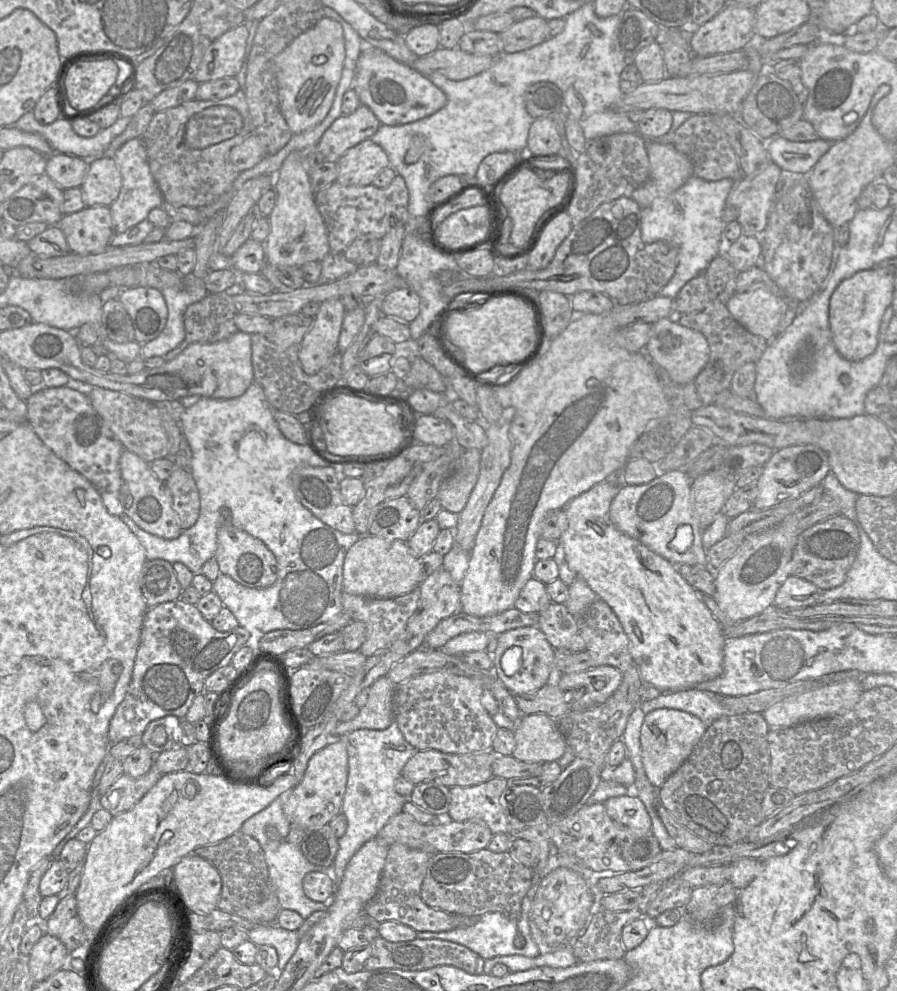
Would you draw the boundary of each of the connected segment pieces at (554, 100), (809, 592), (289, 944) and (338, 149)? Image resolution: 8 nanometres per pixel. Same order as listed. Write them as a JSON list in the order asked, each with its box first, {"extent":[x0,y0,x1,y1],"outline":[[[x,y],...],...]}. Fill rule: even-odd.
[{"extent":[526,82,564,119],"outline":[[[551,82],[531,85],[526,92],[526,110],[534,119],[564,110],[561,90]]]},{"extent":[773,576,821,609],"outline":[[[789,576],[779,587],[773,605],[783,609],[799,609],[820,603],[821,590],[802,578]]]},{"extent":[247,923,299,973],"outline":[[[276,923],[254,925],[247,932],[247,935],[248,940],[257,946],[269,945],[275,948],[278,954],[278,963],[272,973],[280,973],[284,969],[286,963],[296,951],[299,942],[296,931],[283,929]]]},{"extent":[316,104,381,161],"outline":[[[364,104],[350,115],[341,115],[324,132],[316,150],[326,161],[336,161],[350,148],[370,139],[381,123],[372,110]]]}]

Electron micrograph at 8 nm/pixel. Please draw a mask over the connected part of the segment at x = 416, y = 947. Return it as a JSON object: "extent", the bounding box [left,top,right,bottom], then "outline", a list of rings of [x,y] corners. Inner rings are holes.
{"extent":[364,937,485,975],"outline":[[[377,937],[371,944],[371,954],[364,963],[364,970],[396,968],[407,971],[420,971],[439,965],[459,968],[471,975],[484,973],[485,959],[461,944],[439,939],[418,939],[390,942]]]}

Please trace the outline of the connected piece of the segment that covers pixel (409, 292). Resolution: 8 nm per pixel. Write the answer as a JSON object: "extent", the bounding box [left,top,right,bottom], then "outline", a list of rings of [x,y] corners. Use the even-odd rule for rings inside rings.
{"extent":[381,286,420,323],"outline":[[[409,286],[396,288],[381,298],[381,314],[411,323],[420,313],[420,298]]]}

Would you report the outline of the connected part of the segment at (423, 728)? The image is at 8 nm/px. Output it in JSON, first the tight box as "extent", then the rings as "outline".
{"extent":[393,671,497,754],"outline":[[[448,671],[418,674],[394,685],[393,719],[405,740],[416,750],[469,754],[492,750],[497,725],[481,703],[484,684]]]}

